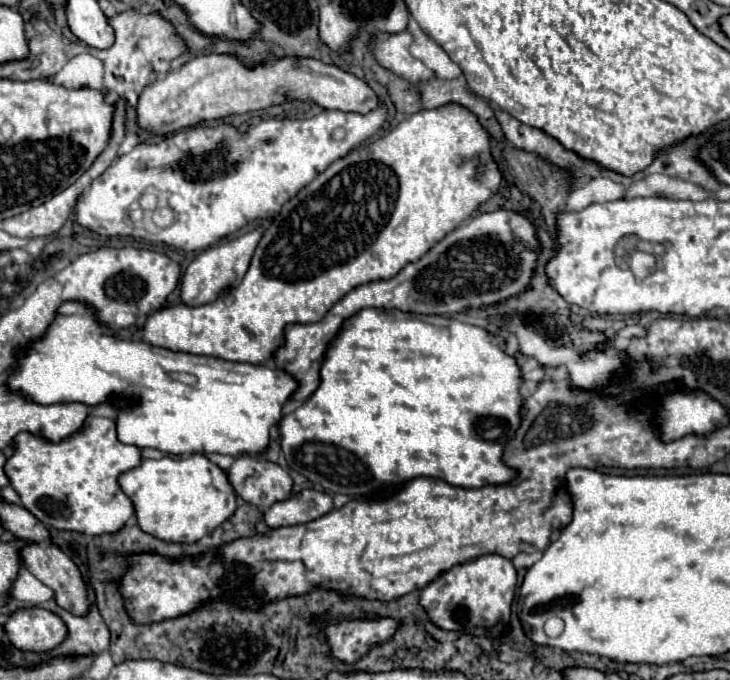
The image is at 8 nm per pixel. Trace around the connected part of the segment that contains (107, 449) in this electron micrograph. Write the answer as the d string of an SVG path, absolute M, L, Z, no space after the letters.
M88 415L82 429L60 443L52 443L34 433L18 433L4 471L22 505L44 525L102 535L118 531L134 515L134 505L120 489L116 477L138 467L140 461L138 447L118 441L114 419Z

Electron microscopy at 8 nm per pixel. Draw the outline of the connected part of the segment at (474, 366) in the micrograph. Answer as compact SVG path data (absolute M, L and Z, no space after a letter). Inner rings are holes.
M364 309L364 311L358 311L356 315L348 317L344 321L344 327L338 331L338 335L332 339L332 343L326 349L324 363L320 367L318 389L308 397L308 401L304 405L300 405L294 413L284 415L282 421L278 423L280 447L286 457L288 467L298 471L308 481L322 487L324 491L344 493L350 497L370 495L370 493L376 493L378 489L392 489L404 481L410 481L414 477L424 477L424 475L444 479L446 483L456 485L456 487L484 487L484 485L508 483L516 475L516 471L502 463L502 451L504 451L504 445L510 441L512 431L516 431L520 425L522 397L520 397L518 389L520 389L522 379L520 379L520 369L516 365L516 359L508 357L502 351L500 339L498 339L498 345L494 345L490 339L498 339L498 337L490 337L480 327L460 323L456 319L444 319L438 315L400 313L396 309ZM308 443L322 443L322 445L342 447L342 449L302 449Z

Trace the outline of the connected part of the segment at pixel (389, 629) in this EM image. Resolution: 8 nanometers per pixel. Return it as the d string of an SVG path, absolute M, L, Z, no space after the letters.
M356 619L342 621L338 625L328 625L326 635L330 643L330 653L346 663L358 661L370 647L390 639L396 631L394 619Z

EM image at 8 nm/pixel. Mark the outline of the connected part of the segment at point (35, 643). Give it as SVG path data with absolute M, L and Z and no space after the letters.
M28 607L8 615L4 633L18 649L42 653L54 649L64 641L66 625L52 611L46 611L42 607Z

